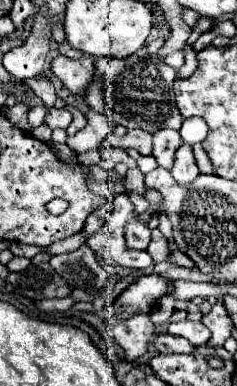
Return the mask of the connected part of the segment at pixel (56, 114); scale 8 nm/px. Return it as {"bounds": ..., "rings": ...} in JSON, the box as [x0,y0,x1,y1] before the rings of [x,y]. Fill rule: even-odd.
{"bounds":[46,107,72,129],"rings":[[[50,107],[48,109],[48,115],[46,115],[46,123],[56,129],[56,127],[62,127],[66,129],[72,121],[72,115],[66,111],[66,109],[58,109],[58,107]]]}

